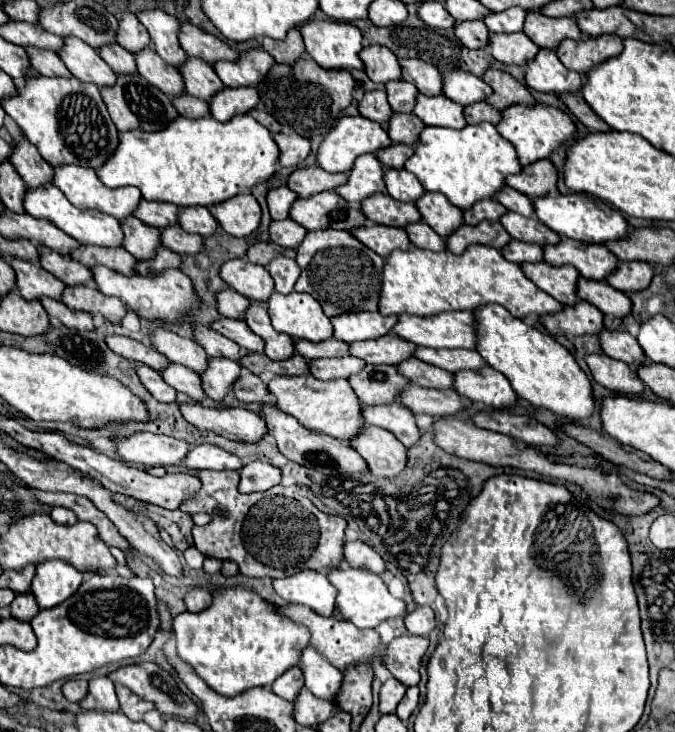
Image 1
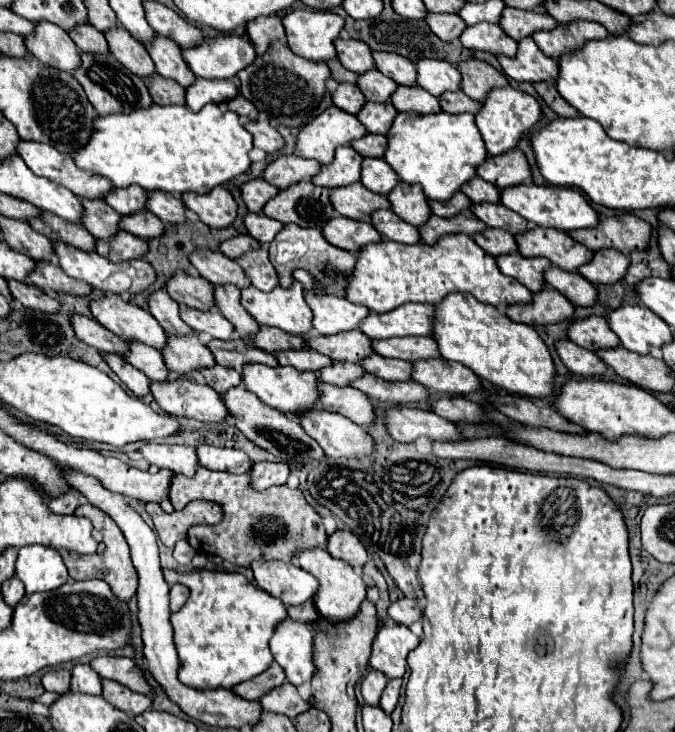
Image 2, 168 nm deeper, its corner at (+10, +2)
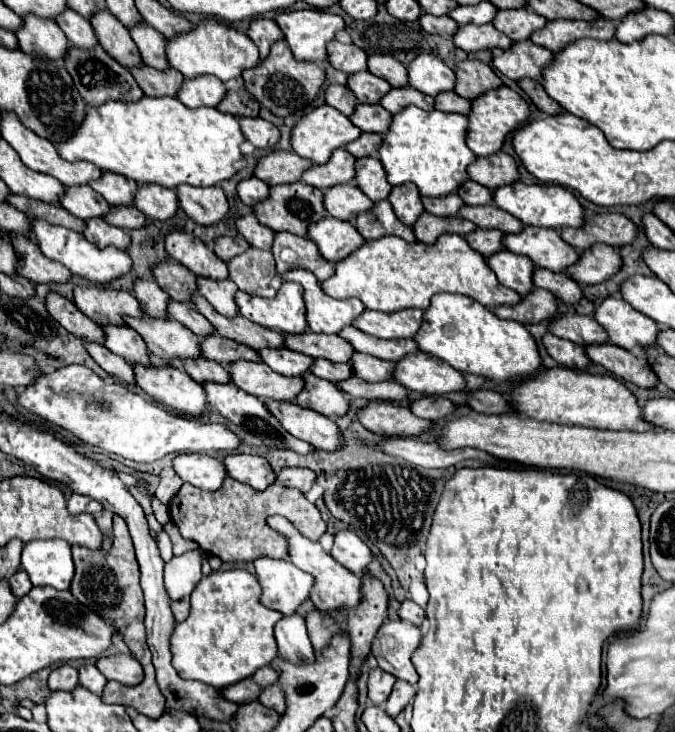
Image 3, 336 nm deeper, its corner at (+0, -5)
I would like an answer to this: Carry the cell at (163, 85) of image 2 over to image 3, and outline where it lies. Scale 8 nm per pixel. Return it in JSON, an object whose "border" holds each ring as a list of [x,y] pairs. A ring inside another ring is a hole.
{"border":[[[150,66],[128,68],[146,96],[176,96],[184,76],[176,68],[156,70]]]}

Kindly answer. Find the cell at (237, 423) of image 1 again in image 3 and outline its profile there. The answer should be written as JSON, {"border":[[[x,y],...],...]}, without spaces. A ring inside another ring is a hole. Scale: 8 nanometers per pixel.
{"border":[[[134,364],[132,368],[136,384],[158,404],[176,412],[186,412],[190,416],[200,416],[208,408],[204,388],[196,380],[192,380],[184,370],[174,368],[170,364]]]}

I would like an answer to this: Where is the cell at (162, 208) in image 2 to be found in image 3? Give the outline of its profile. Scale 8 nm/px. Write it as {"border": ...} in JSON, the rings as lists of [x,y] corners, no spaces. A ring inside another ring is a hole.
{"border":[[[138,184],[134,206],[154,220],[168,220],[178,210],[178,198],[170,188],[162,188],[158,184]]]}

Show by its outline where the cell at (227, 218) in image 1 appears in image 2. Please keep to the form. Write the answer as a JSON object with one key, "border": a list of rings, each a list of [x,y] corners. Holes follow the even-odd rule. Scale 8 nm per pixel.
{"border":[[[224,187],[212,189],[206,195],[196,193],[184,193],[182,201],[188,209],[192,209],[202,223],[214,229],[224,229],[232,225],[238,217],[238,203],[234,201],[232,193]]]}

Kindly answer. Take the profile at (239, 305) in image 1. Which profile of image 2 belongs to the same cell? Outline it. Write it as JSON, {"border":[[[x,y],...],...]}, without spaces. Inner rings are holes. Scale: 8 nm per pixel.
{"border":[[[176,273],[168,281],[168,293],[176,303],[186,303],[198,311],[212,311],[216,307],[214,285],[194,273]]]}

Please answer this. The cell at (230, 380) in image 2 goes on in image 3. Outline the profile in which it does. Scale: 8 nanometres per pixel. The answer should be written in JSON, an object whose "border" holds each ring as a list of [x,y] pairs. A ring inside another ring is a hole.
{"border":[[[200,356],[198,360],[180,360],[182,368],[196,380],[196,382],[204,382],[204,380],[214,380],[218,384],[226,384],[230,382],[228,372],[224,366],[220,366],[214,360],[206,360],[204,356]]]}

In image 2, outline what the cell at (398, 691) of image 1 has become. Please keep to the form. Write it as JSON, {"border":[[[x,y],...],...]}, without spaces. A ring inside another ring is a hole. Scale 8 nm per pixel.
{"border":[[[370,671],[366,675],[366,679],[362,681],[362,697],[366,701],[366,705],[372,705],[376,707],[380,703],[380,697],[382,697],[382,691],[386,689],[388,685],[388,677],[380,671]]]}

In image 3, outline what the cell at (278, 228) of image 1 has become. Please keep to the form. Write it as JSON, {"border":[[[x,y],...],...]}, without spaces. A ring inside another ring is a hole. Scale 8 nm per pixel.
{"border":[[[248,214],[248,216],[240,216],[236,220],[236,230],[238,234],[242,234],[246,238],[246,242],[254,248],[260,248],[260,250],[270,250],[272,246],[272,238],[274,238],[274,232],[266,226],[262,226],[254,214]]]}

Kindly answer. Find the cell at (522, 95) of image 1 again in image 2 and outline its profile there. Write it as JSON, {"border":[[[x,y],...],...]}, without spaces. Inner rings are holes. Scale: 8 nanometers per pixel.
{"border":[[[478,59],[462,61],[458,69],[462,73],[462,91],[480,103],[486,101],[488,91],[496,87],[508,87],[508,79],[484,61]]]}

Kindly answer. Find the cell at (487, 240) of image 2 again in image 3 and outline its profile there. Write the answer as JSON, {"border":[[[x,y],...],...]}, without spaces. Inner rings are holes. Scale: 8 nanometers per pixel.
{"border":[[[476,228],[474,232],[470,232],[466,238],[466,242],[476,250],[480,252],[482,256],[490,256],[498,250],[502,250],[502,232],[500,230],[482,230],[482,228]]]}

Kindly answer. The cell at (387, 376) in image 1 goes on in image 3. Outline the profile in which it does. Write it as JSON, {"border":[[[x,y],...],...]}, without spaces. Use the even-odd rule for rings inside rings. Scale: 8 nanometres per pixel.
{"border":[[[316,360],[312,366],[310,366],[310,372],[318,378],[324,378],[328,382],[342,382],[346,378],[352,376],[352,368],[348,364],[334,364],[330,360]]]}

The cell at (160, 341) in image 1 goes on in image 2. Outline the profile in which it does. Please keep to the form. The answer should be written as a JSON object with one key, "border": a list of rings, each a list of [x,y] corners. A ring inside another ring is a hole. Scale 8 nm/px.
{"border":[[[120,295],[94,299],[90,303],[90,311],[100,325],[124,341],[144,341],[144,345],[152,345],[158,351],[162,351],[168,343],[166,331],[160,323],[148,311],[124,301]]]}

